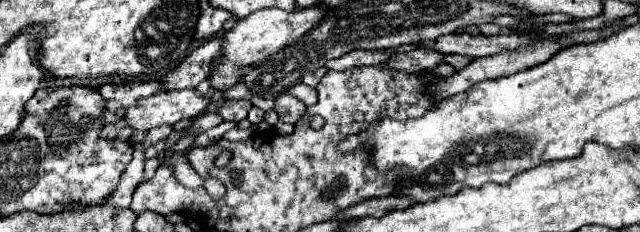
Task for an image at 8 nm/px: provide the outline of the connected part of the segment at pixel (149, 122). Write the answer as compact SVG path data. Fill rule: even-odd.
M196 89L184 91L158 91L146 99L134 103L124 113L126 125L134 131L150 131L160 125L174 125L180 119L188 119L206 111L210 101Z

